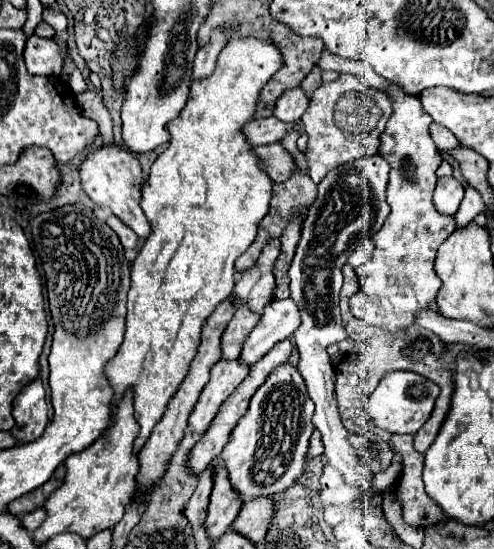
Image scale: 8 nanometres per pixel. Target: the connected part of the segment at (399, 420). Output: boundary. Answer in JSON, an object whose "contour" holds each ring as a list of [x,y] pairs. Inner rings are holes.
{"contour":[[[410,371],[388,373],[370,395],[368,415],[376,427],[388,433],[414,435],[428,421],[438,393],[440,393],[440,387],[434,381],[428,381],[426,377],[420,377],[418,373],[410,373]]]}

